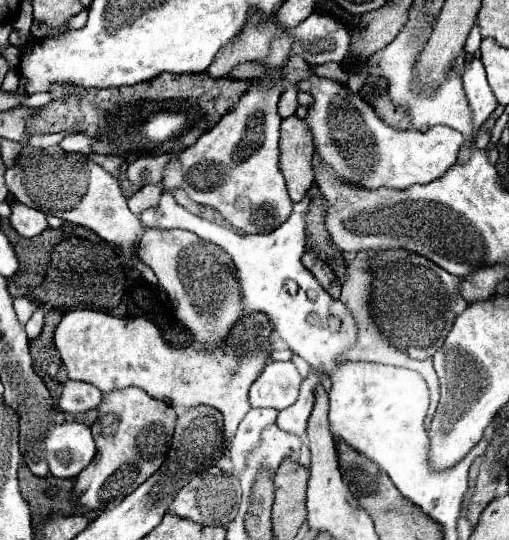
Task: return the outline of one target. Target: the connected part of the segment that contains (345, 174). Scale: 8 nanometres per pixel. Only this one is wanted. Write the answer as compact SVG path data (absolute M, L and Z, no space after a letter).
M311 75L307 81L300 81L300 91L313 95L313 105L305 117L317 155L333 167L337 177L347 183L355 183L367 189L391 187L407 189L415 183L429 183L441 179L445 171L457 161L459 147L473 145L457 131L449 127L431 127L427 133L399 131L385 125L359 95L345 89L333 79Z

